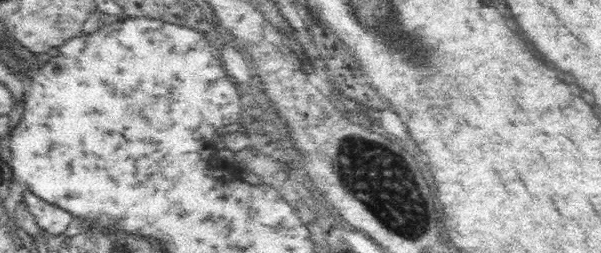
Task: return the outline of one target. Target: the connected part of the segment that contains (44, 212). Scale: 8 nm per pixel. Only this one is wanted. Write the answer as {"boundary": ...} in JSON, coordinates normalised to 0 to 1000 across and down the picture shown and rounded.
{"boundary":[[[42,739],[37,798],[57,850],[63,889],[78,913],[83,933],[105,921],[125,854],[110,826],[75,794],[75,787],[58,771],[52,747]]]}

